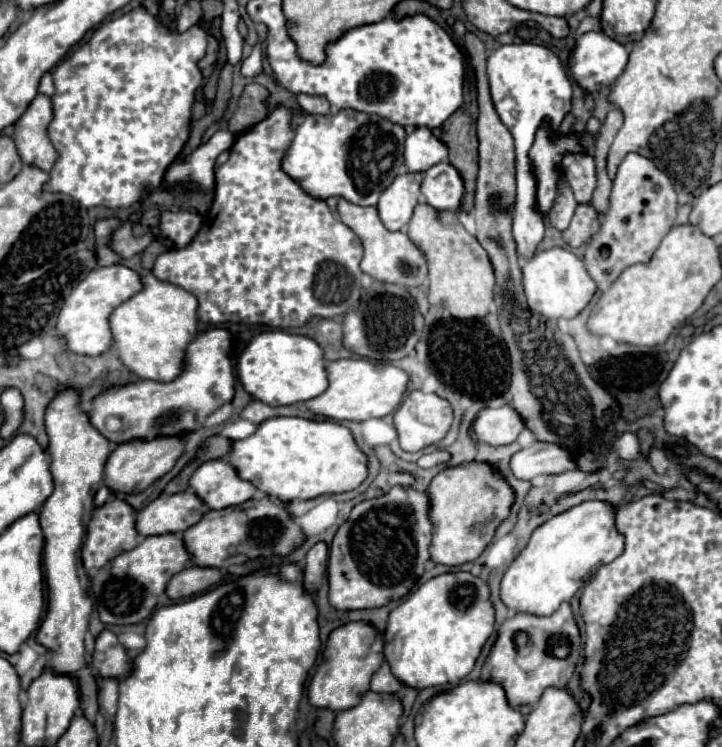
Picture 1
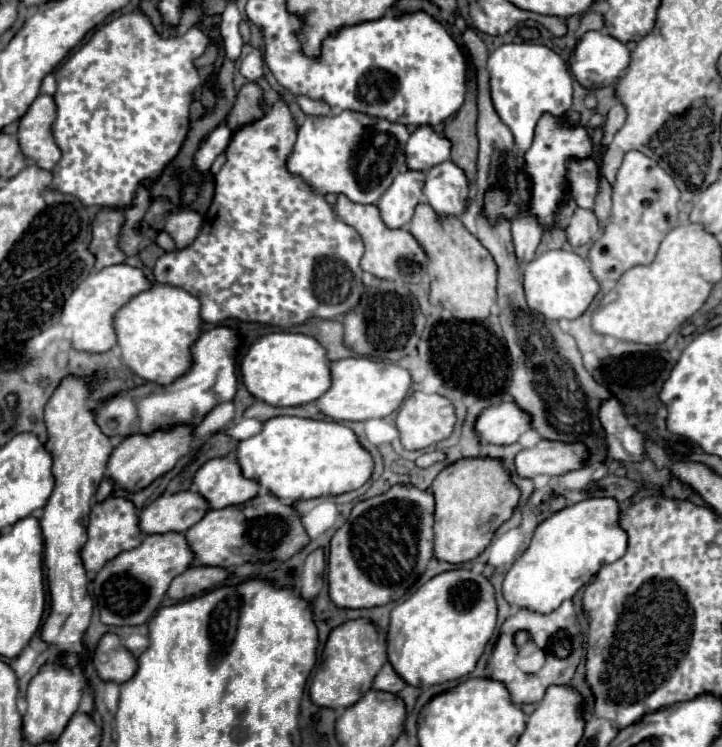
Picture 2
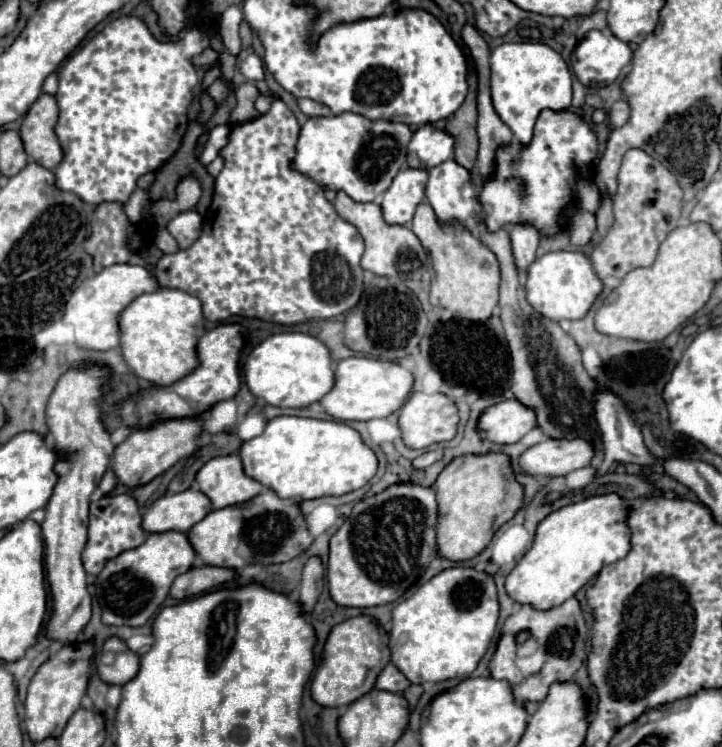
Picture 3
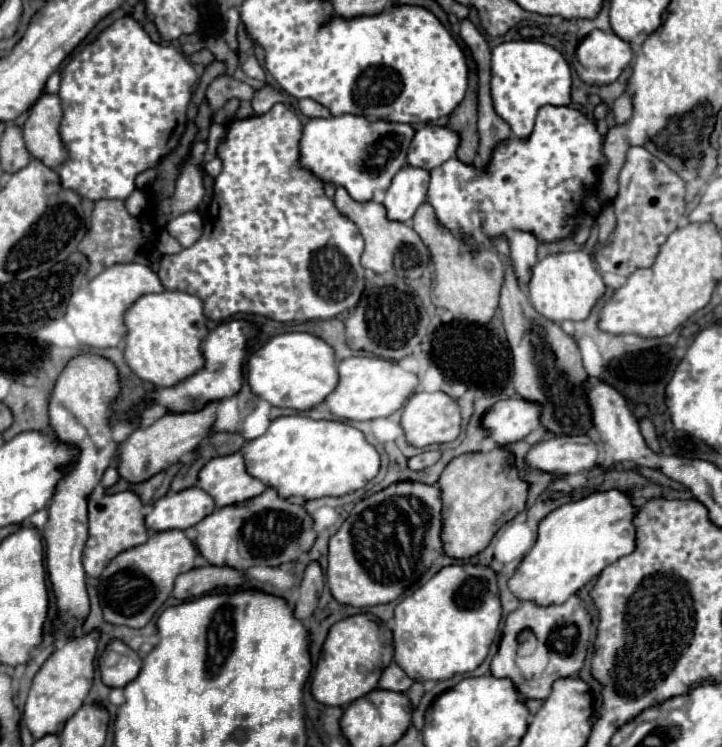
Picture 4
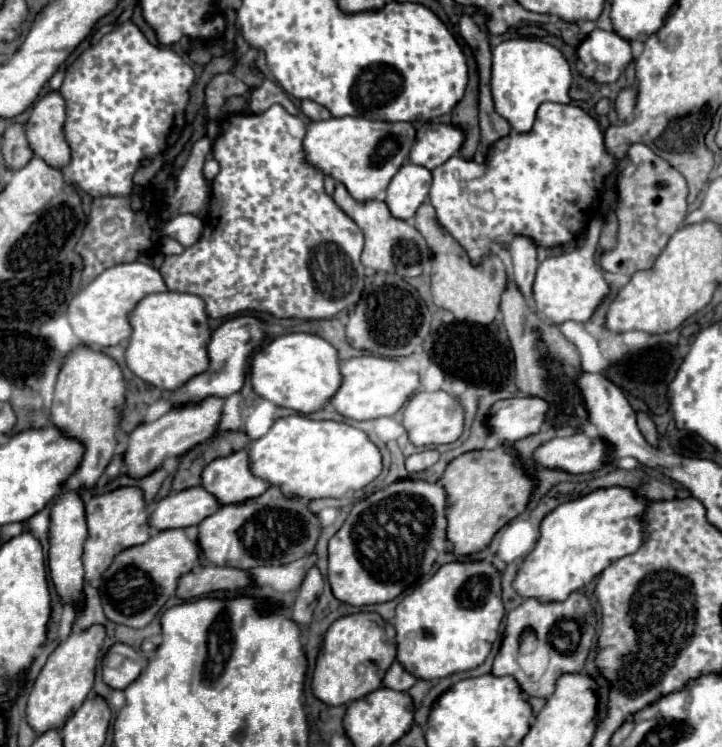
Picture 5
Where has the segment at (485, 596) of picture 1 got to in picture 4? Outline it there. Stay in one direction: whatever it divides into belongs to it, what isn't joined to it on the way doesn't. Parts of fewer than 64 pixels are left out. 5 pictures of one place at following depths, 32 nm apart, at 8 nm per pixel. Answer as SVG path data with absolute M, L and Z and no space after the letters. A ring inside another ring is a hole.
M472 564L446 566L394 608L394 662L414 682L472 672L490 650L500 614L496 572Z

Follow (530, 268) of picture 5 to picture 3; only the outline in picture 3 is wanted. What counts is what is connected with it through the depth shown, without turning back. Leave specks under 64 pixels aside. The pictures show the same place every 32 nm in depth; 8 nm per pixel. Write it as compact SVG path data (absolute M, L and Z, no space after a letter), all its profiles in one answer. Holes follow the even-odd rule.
M514 224L510 226L510 238L512 238L512 252L516 258L516 266L520 274L526 274L526 266L532 264L532 260L536 258L540 230L528 224Z

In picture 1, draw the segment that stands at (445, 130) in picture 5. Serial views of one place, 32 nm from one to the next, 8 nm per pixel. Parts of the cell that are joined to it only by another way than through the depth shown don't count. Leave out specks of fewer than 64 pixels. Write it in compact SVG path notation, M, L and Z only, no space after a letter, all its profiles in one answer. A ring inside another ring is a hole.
M416 128L404 142L404 164L408 172L426 172L448 158L448 148L432 134L430 128Z

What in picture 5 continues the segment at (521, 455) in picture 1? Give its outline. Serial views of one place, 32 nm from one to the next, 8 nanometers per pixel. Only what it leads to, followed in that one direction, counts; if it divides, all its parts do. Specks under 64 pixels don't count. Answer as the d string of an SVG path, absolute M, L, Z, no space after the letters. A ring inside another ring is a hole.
M574 434L568 438L552 438L546 444L538 446L532 454L534 462L544 468L562 470L568 474L584 474L594 472L604 466L602 460L604 442L590 440L586 434Z

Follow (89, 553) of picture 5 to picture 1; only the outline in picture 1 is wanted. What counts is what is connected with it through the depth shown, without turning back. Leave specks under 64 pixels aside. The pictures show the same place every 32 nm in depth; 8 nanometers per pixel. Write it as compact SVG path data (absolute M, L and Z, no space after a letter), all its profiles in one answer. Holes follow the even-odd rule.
M112 500L106 502L102 508L96 508L92 514L92 520L88 524L88 538L86 544L82 548L82 562L86 570L98 570L102 568L108 560L116 558L120 552L132 550L140 536L134 528L134 520L136 520L136 512L122 500Z

